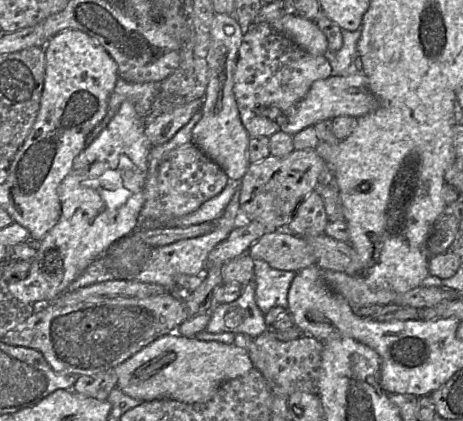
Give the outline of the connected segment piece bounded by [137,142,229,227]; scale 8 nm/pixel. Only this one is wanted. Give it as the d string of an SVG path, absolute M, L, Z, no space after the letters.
M193 142L166 153L158 167L156 191L144 195L144 204L138 215L137 227L145 219L169 222L195 211L205 201L219 194L229 178L222 168L211 160Z

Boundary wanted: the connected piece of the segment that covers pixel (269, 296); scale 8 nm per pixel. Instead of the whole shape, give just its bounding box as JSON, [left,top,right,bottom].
[253,260,298,313]

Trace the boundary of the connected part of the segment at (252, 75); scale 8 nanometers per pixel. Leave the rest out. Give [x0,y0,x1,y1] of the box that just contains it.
[233,23,331,137]

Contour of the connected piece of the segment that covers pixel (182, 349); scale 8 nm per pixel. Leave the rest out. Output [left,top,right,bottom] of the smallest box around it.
[115,332,253,403]

